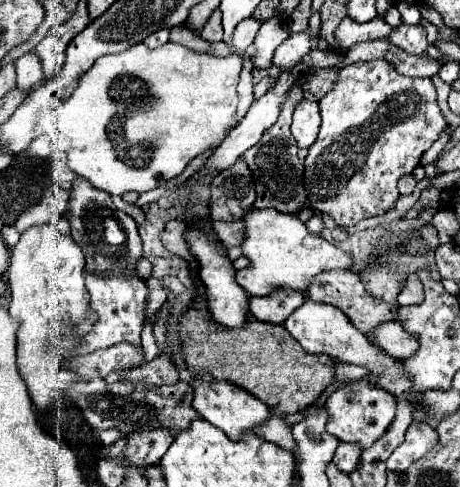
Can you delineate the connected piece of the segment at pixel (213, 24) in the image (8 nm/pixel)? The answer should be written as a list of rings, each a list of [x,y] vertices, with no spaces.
[[[218,9],[210,15],[210,19],[204,25],[204,29],[200,31],[200,35],[202,35],[202,39],[206,39],[210,43],[222,41],[222,23],[220,23],[220,11]]]

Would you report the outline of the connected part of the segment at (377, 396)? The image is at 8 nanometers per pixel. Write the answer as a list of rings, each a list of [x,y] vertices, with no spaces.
[[[366,379],[360,381],[350,381],[336,389],[328,399],[326,399],[326,409],[330,413],[330,421],[326,429],[336,435],[340,441],[346,443],[358,443],[362,449],[370,447],[376,443],[390,427],[396,415],[396,397]]]

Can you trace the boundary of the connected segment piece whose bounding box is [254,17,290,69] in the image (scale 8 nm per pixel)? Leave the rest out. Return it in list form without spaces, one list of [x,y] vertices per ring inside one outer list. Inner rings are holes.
[[[272,17],[272,19],[268,19],[268,21],[260,27],[260,31],[258,31],[256,39],[254,39],[254,47],[256,47],[254,65],[268,69],[268,67],[272,65],[272,63],[270,63],[270,57],[272,57],[274,49],[276,49],[282,41],[286,41],[288,33],[290,33],[288,23],[286,23],[282,17]]]

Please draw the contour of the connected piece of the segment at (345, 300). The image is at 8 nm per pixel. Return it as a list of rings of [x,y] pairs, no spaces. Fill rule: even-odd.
[[[334,269],[334,271],[324,271],[324,273],[316,275],[312,285],[308,287],[308,299],[320,301],[320,303],[328,303],[328,305],[334,305],[334,307],[342,309],[348,315],[348,319],[354,323],[354,327],[360,329],[364,335],[372,335],[372,331],[378,325],[382,325],[382,321],[386,323],[386,321],[398,319],[398,309],[388,305],[386,301],[370,297],[370,293],[362,285],[358,273],[354,273],[354,271]]]

